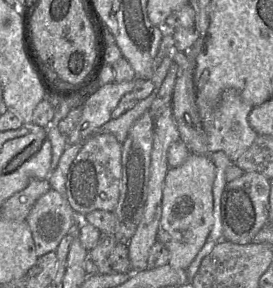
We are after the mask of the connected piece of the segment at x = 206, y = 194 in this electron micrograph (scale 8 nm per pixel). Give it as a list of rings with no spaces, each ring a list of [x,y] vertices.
[[[191,153],[179,167],[170,168],[166,174],[162,214],[157,232],[159,240],[170,253],[169,265],[187,270],[202,249],[214,224],[213,184],[216,166],[206,155]]]

